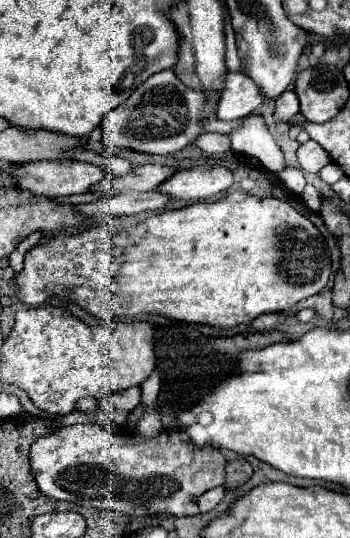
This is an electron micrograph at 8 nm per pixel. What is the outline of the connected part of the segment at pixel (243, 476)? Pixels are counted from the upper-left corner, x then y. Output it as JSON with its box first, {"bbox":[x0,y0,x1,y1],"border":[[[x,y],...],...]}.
{"bbox":[225,459,253,489],"border":[[[237,459],[237,461],[231,461],[231,463],[227,463],[225,487],[229,487],[229,489],[237,487],[239,483],[247,481],[247,479],[251,477],[251,473],[253,473],[253,469],[251,469],[251,465],[249,465],[245,459]]]}

